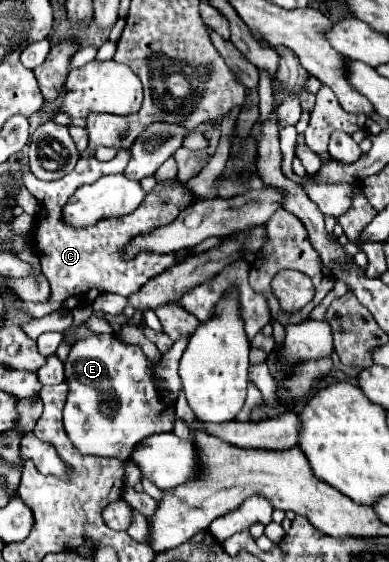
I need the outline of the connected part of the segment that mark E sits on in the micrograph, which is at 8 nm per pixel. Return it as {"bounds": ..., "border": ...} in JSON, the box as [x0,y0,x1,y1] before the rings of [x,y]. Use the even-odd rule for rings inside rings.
{"bounds":[64,335,188,459],"border":[[[94,335],[84,341],[76,341],[72,345],[72,351],[64,365],[66,383],[70,387],[68,401],[64,407],[64,429],[70,437],[70,441],[74,443],[74,447],[84,455],[128,459],[130,453],[134,451],[134,445],[138,445],[142,439],[146,439],[154,433],[172,431],[172,423],[176,419],[174,401],[182,387],[182,381],[178,377],[178,363],[186,349],[186,343],[188,343],[188,339],[180,337],[172,345],[172,349],[162,355],[160,365],[156,369],[152,369],[138,345],[128,345],[128,343],[120,341],[116,335]],[[158,381],[166,383],[168,393],[158,391]]]}

